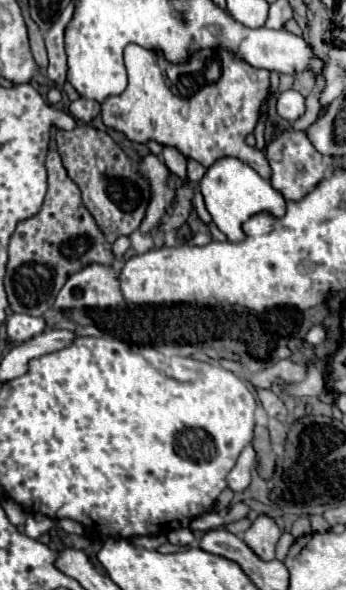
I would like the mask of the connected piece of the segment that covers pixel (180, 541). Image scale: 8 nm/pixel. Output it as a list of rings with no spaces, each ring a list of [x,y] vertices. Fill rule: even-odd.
[[[173,530],[167,534],[169,542],[171,544],[177,544],[177,546],[185,546],[185,544],[191,544],[193,542],[193,532],[191,530]]]

